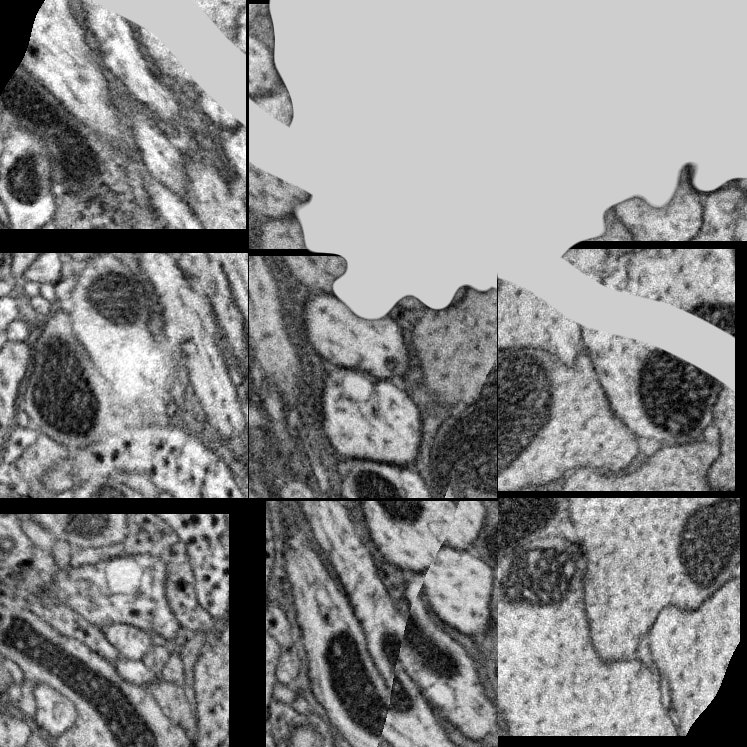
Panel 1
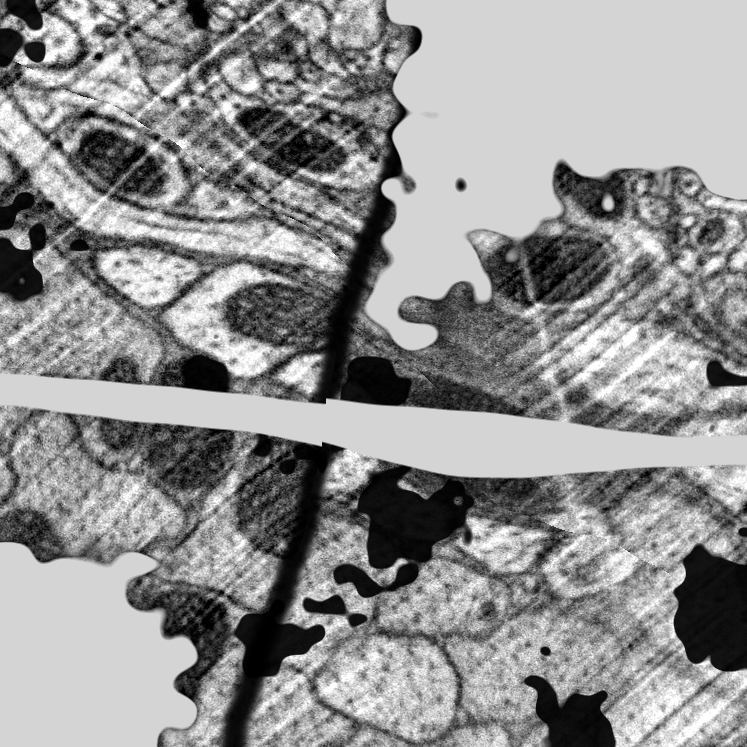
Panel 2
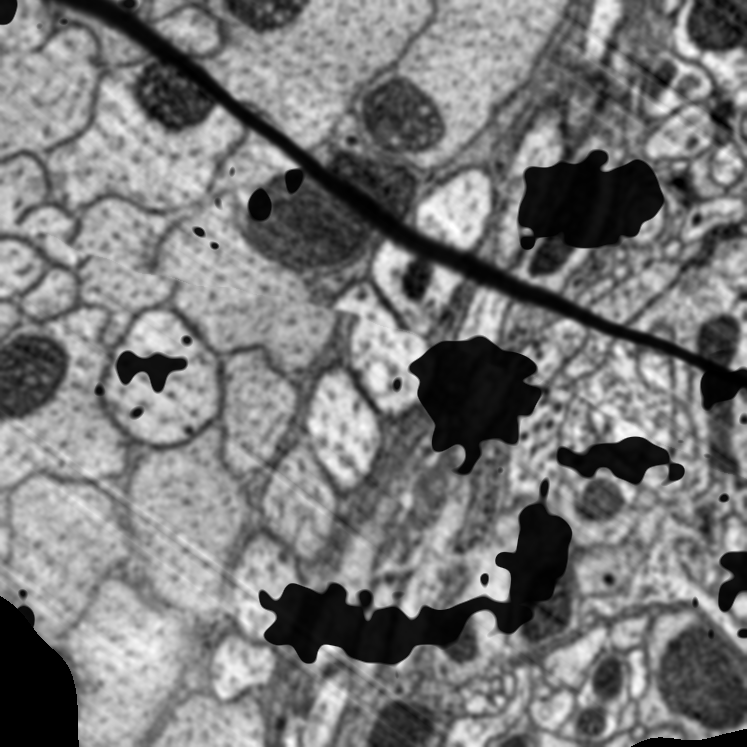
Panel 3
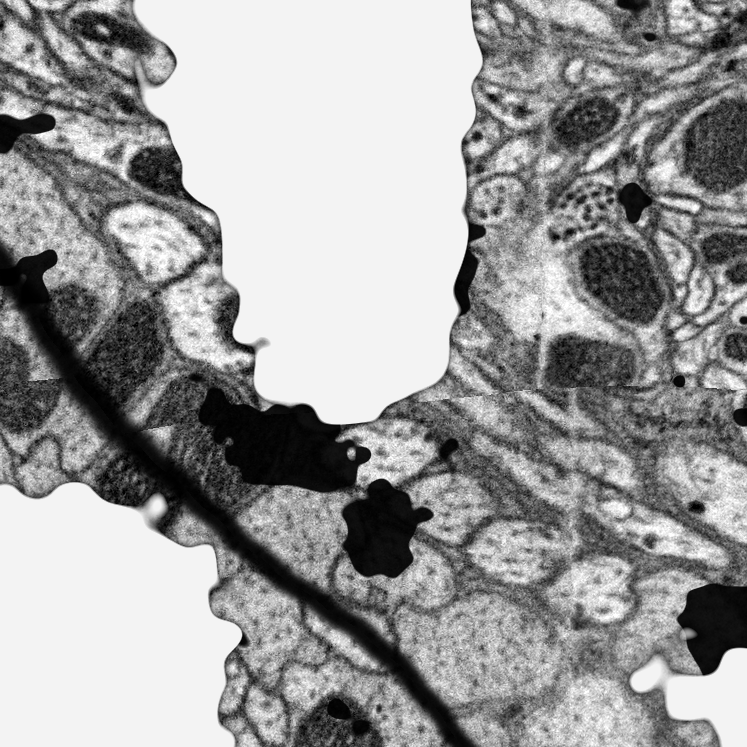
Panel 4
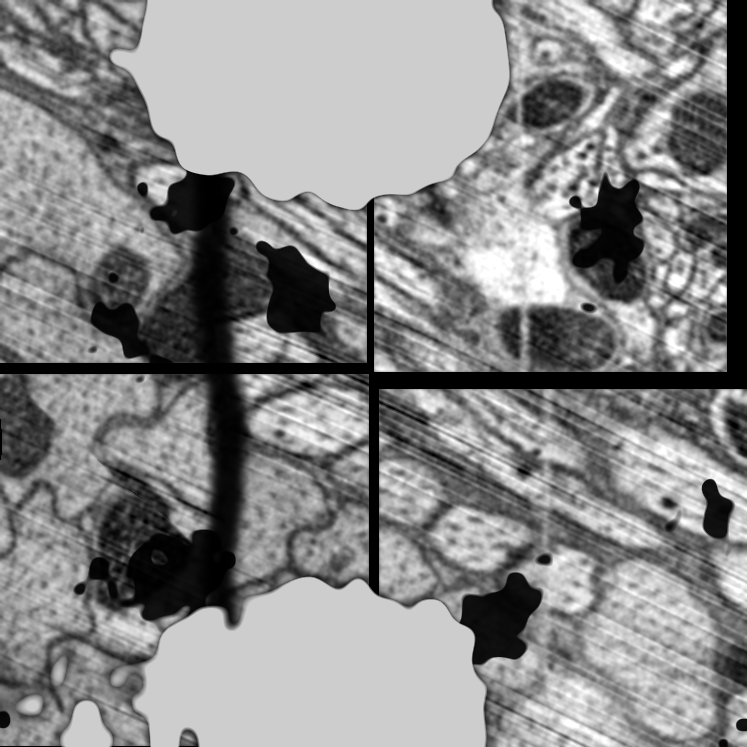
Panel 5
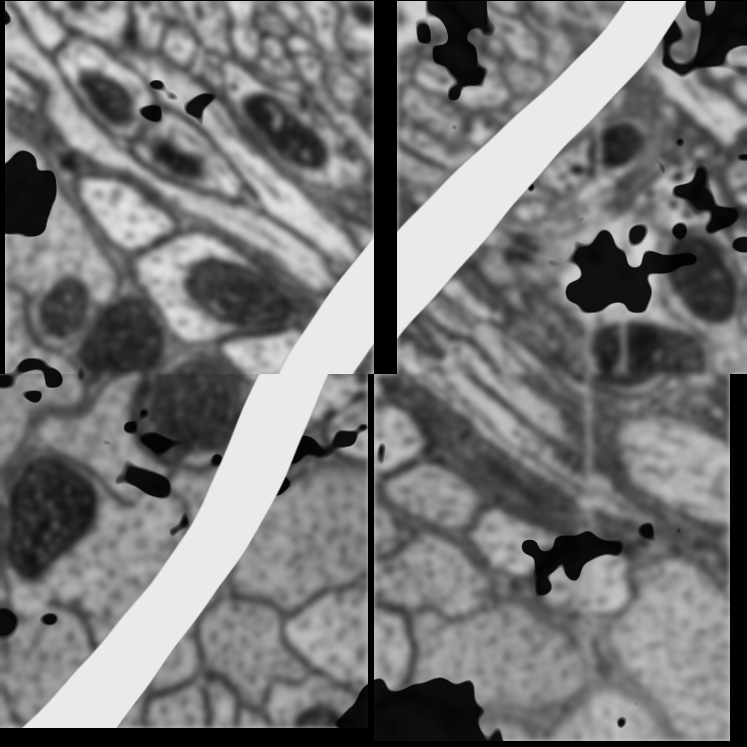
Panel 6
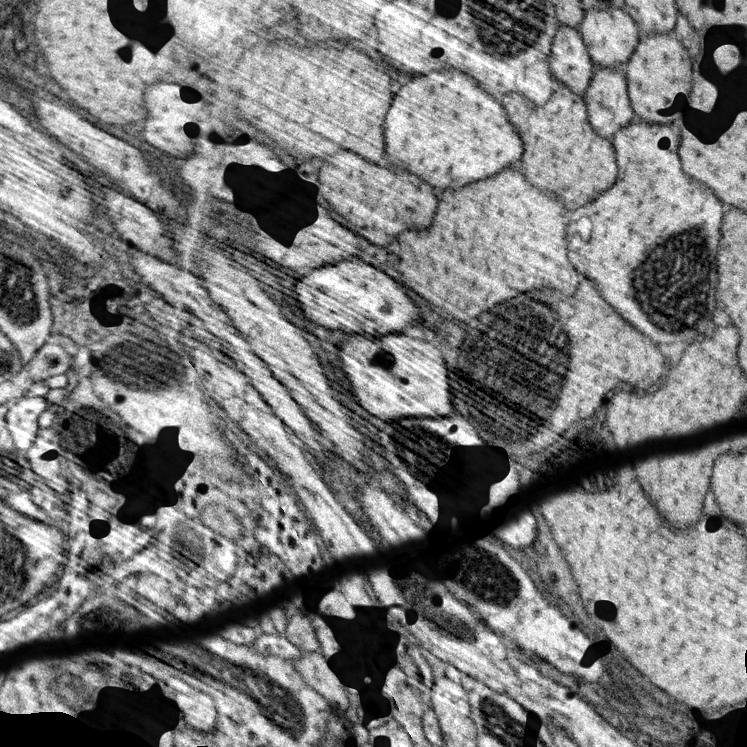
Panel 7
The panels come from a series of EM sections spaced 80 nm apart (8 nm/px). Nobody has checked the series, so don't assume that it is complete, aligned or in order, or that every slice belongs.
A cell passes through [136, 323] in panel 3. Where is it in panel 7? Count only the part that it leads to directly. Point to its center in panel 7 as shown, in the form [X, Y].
[447, 130]

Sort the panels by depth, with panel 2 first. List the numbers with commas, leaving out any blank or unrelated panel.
2, 6, 5, 4, 7, 1, 3

